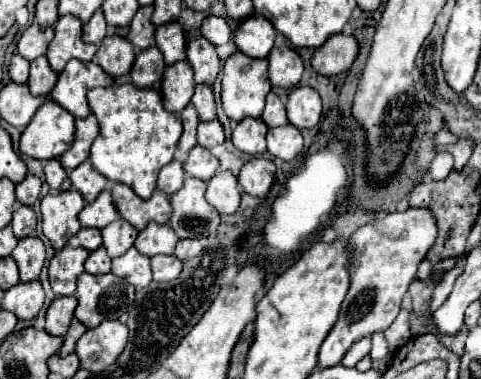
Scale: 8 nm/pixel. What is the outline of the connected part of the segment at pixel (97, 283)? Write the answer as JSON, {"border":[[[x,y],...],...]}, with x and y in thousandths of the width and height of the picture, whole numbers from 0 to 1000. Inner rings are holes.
{"border":[[[175,715],[162,731],[158,789],[158,836],[191,868],[220,842],[249,842],[279,799],[279,757],[233,720],[200,731]]]}

